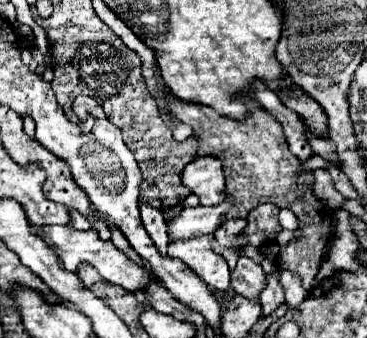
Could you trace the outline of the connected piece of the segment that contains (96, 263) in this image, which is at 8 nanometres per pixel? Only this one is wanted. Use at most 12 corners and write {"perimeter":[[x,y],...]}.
{"perimeter":[[31,227],[75,271],[91,263],[103,279],[143,291],[155,277],[95,229]]}

